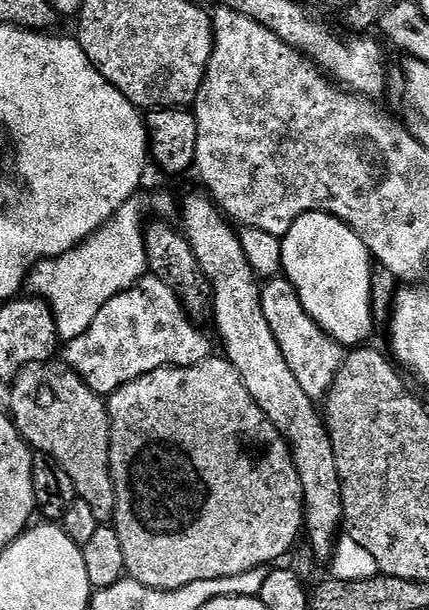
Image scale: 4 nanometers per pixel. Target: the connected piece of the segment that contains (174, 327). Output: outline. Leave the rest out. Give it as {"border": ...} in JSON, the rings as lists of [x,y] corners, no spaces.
{"border":[[[145,275],[132,289],[110,299],[87,330],[63,346],[62,361],[96,393],[111,395],[150,371],[190,367],[213,356],[211,339],[195,324],[199,325],[161,277]]]}

